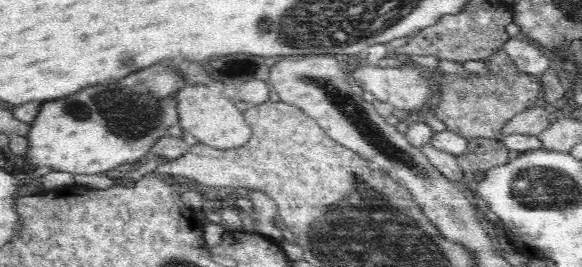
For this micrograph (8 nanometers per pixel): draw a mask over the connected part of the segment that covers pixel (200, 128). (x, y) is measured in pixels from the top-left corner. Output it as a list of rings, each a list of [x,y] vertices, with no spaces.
[[[197,84],[183,85],[174,96],[179,124],[182,130],[187,130],[197,138],[198,142],[216,149],[229,150],[240,147],[250,139],[251,127],[246,123],[243,112],[233,106],[231,100],[223,94],[213,92],[208,86]]]

